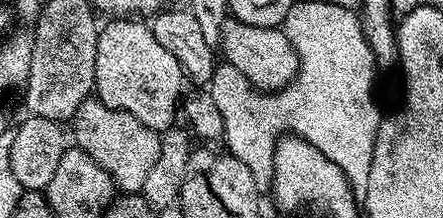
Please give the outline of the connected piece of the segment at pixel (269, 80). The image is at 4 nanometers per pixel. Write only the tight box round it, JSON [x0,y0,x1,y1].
[220,16,299,92]

